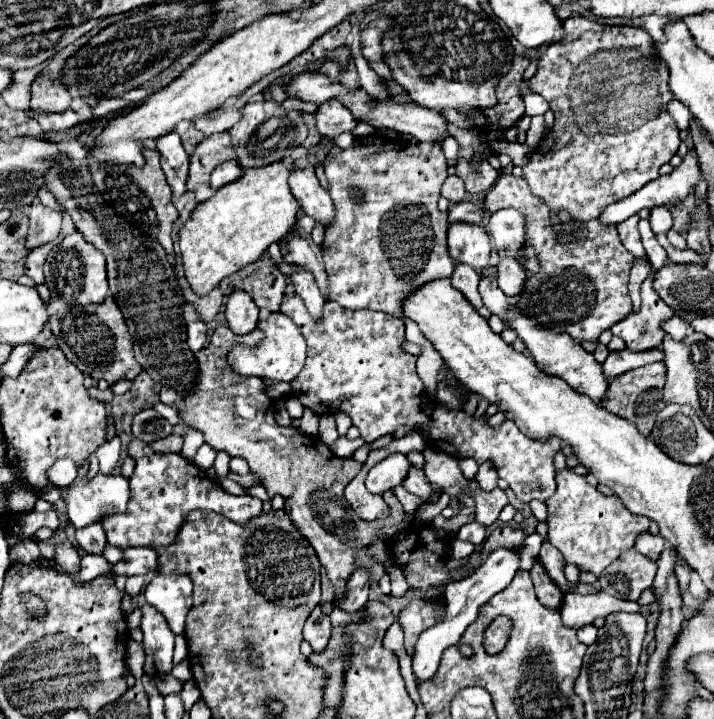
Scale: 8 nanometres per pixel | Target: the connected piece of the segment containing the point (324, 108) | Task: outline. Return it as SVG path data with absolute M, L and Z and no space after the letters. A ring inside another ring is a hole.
M329 100L327 104L321 104L319 112L315 114L317 128L325 138L335 138L343 132L353 132L357 126L357 120L351 116L351 112L337 100Z

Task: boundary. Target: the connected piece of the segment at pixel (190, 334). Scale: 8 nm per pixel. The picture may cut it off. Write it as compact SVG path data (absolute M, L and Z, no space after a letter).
M199 320L195 322L189 322L187 324L187 346L197 352L205 346L205 340L207 340L207 326Z

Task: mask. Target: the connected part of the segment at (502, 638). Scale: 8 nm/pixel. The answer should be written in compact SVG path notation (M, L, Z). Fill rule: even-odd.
M497 616L489 626L487 626L487 632L485 632L485 640L483 640L483 646L487 650L487 654L499 654L507 640L509 640L509 632L511 632L511 620L507 616Z

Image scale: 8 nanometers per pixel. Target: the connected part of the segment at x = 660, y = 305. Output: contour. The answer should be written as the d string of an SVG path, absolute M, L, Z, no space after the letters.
M649 276L643 282L641 298L643 298L641 310L617 322L610 329L615 336L623 338L627 348L633 352L659 348L665 336L665 332L661 330L661 322L673 316L673 310L653 290L653 276Z

